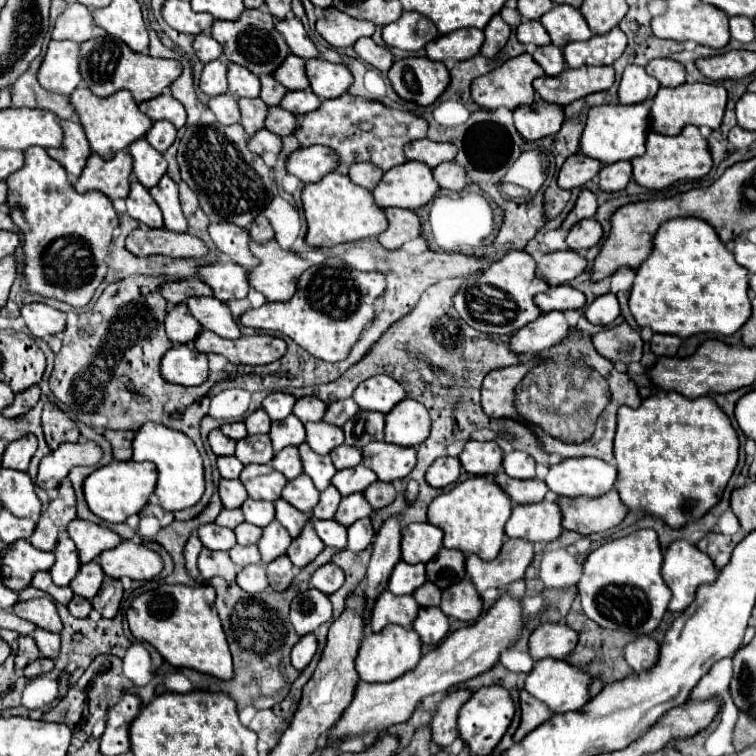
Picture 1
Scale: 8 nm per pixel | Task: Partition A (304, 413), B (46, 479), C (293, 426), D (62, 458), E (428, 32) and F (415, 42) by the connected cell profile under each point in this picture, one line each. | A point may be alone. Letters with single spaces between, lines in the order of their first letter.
A
B D
C
E F

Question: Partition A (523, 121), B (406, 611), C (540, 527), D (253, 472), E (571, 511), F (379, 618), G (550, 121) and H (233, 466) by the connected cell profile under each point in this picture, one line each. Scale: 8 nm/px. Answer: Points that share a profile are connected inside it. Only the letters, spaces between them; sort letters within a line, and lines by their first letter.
A G
B F
C
D
E
H

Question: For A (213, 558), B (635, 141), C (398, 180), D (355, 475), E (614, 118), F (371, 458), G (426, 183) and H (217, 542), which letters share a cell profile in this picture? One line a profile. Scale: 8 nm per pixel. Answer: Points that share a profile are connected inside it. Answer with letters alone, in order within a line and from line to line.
A
B E
C G
D
F
H

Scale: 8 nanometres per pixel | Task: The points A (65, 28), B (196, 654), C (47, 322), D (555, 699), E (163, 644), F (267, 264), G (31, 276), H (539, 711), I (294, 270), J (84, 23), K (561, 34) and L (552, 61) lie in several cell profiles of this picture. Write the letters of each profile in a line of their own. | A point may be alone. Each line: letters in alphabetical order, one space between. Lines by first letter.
A J
B E
C
D
F I
G
H
K
L

